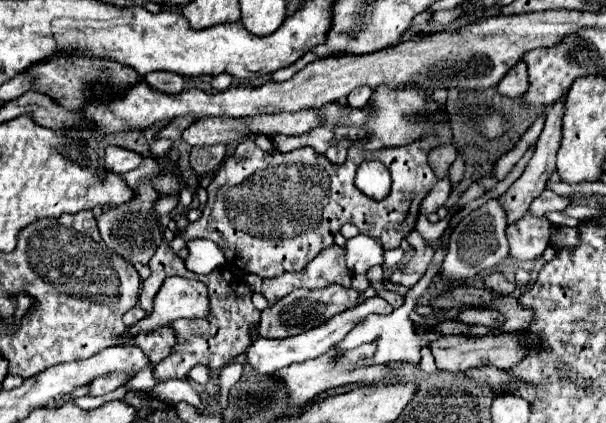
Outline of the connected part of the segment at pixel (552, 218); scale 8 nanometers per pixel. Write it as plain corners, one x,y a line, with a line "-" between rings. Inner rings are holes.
548,212
546,218
555,225
566,225
570,227
577,227
582,220
576,220
575,218
570,218
562,212

